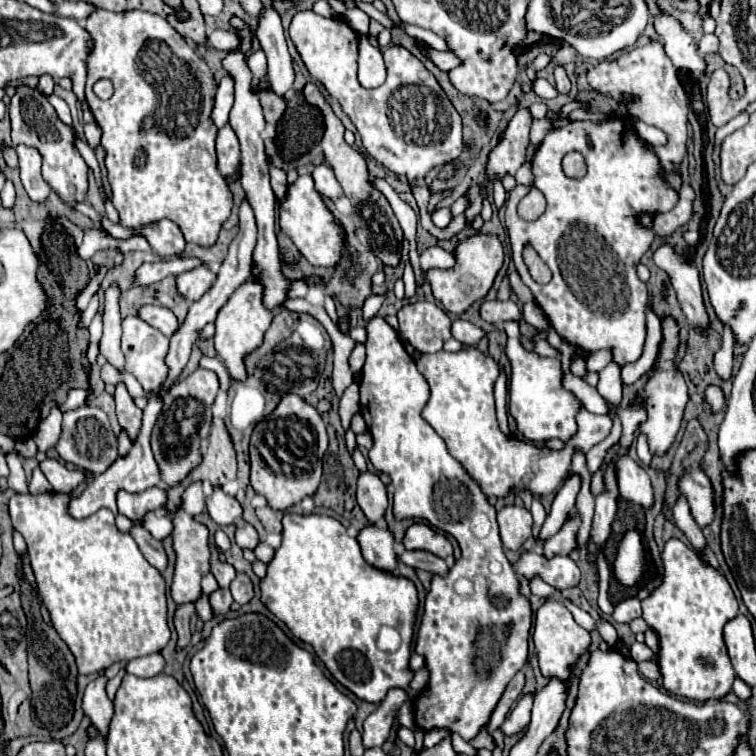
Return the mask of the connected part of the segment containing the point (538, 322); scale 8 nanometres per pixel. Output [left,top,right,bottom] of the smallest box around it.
[522,301,549,330]

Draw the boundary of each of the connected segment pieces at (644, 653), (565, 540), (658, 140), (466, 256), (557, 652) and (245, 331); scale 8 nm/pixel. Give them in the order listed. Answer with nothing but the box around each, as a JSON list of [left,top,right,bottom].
[[631,642,653,662],[543,510,581,558],[637,122,667,146],[427,232,505,314],[533,602,591,682],[215,282,273,380]]

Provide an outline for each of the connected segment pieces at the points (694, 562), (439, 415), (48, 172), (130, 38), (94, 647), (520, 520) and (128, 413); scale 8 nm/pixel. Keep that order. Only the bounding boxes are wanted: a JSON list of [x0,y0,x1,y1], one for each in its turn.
[[643,538,737,702],[417,346,613,498],[9,86,89,208],[85,10,233,248],[9,492,171,674],[497,506,533,550],[115,382,143,442]]

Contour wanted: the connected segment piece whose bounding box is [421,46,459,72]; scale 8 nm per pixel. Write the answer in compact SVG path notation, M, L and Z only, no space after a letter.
M423 46L421 52L423 52L425 58L429 58L443 72L449 72L455 66L459 66L459 58L455 58L455 54L451 54L451 52L437 52L437 50L429 48L429 46Z

